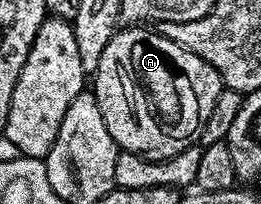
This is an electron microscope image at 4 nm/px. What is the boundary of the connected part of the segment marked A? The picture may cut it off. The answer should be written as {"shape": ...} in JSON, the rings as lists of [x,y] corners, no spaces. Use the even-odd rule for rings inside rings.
{"shape":[[[127,25],[116,30],[109,45],[105,45],[105,53],[101,53],[101,61],[97,61],[93,79],[97,109],[101,109],[105,129],[109,129],[109,137],[113,137],[116,147],[153,161],[177,157],[177,153],[198,140],[218,95],[224,89],[222,77],[213,65],[197,57],[197,53],[189,53],[189,49],[169,41],[158,30],[143,25]]]}

